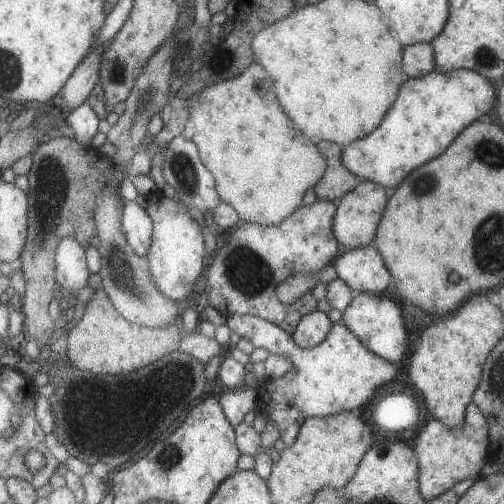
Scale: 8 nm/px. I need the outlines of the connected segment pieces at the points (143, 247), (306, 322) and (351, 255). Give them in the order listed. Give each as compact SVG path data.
M127 201L121 218L121 229L130 248L141 257L150 250L153 235L153 222L136 201Z
M316 310L301 318L292 335L302 348L311 349L328 336L332 325L328 314Z
M366 245L351 249L350 252L336 258L333 265L338 276L356 292L382 292L392 280L376 246Z

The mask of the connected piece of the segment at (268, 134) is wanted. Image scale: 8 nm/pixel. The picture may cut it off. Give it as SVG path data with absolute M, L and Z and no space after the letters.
M252 63L240 78L207 86L188 98L188 102L189 118L192 122L190 137L198 147L202 162L213 174L221 200L231 204L240 219L264 226L280 224L302 204L305 192L310 188L314 189L323 177L327 160L308 138L304 138L294 128L294 124L276 100L270 74L266 74L262 66Z

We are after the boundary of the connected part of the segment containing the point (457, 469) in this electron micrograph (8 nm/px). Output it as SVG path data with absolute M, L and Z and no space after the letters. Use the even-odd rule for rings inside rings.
M473 402L465 410L461 427L446 426L438 419L430 420L418 434L414 452L419 462L419 489L422 496L431 501L471 476L481 476L480 470L488 462L489 422L485 414Z

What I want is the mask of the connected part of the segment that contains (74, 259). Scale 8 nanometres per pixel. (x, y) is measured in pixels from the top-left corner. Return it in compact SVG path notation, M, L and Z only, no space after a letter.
M63 238L55 254L57 283L68 290L82 290L88 286L91 272L87 265L86 248L75 238Z

